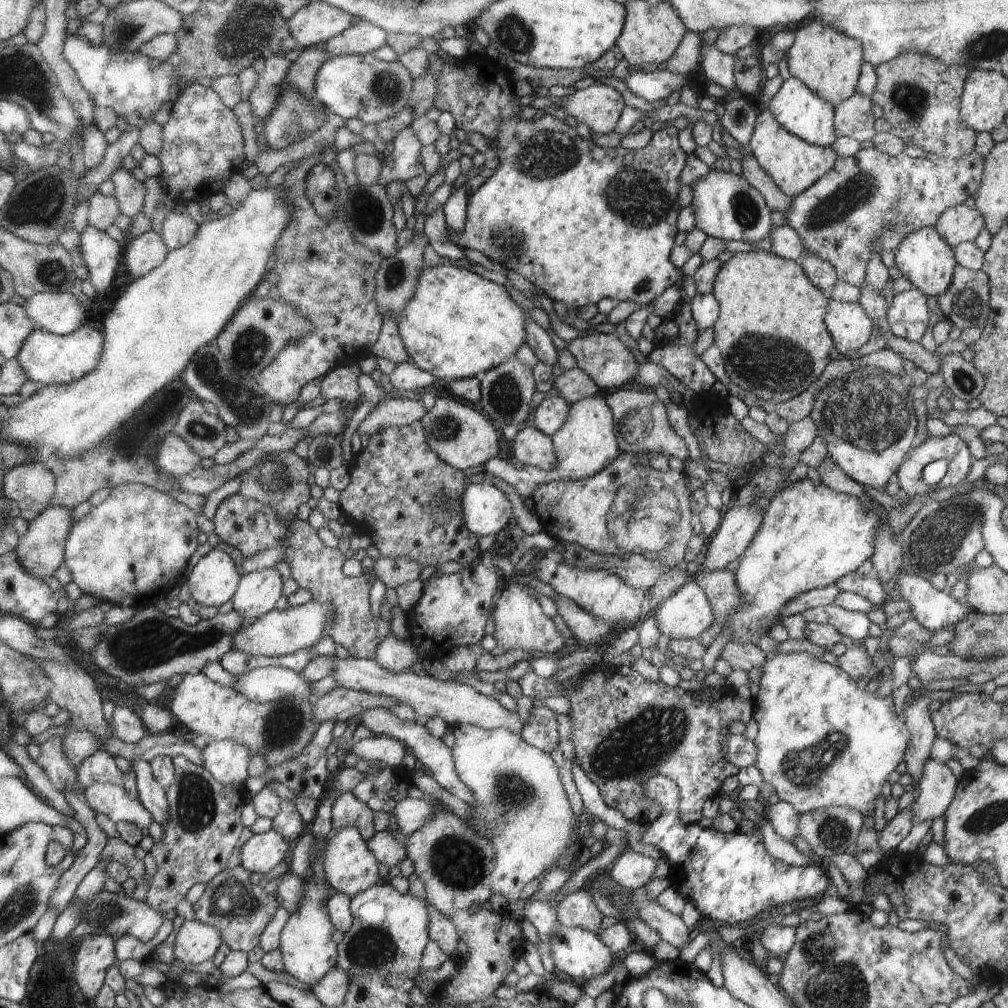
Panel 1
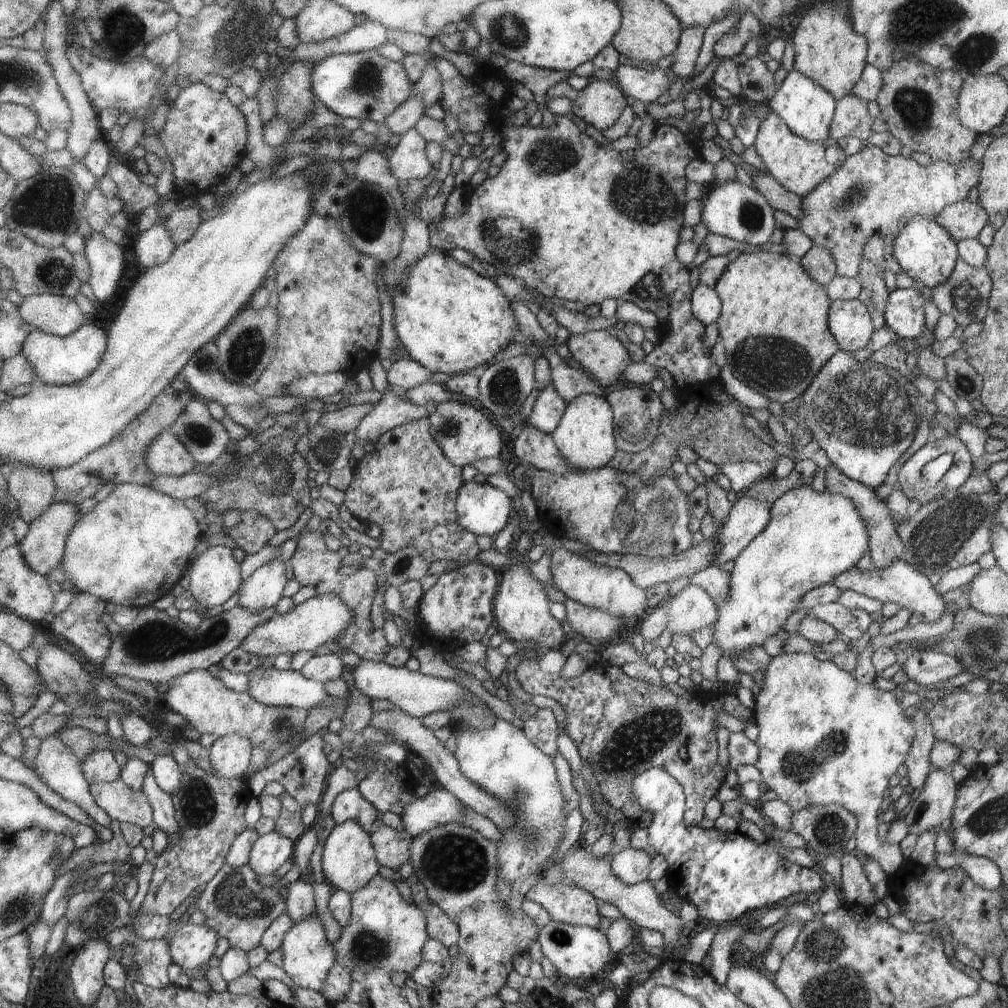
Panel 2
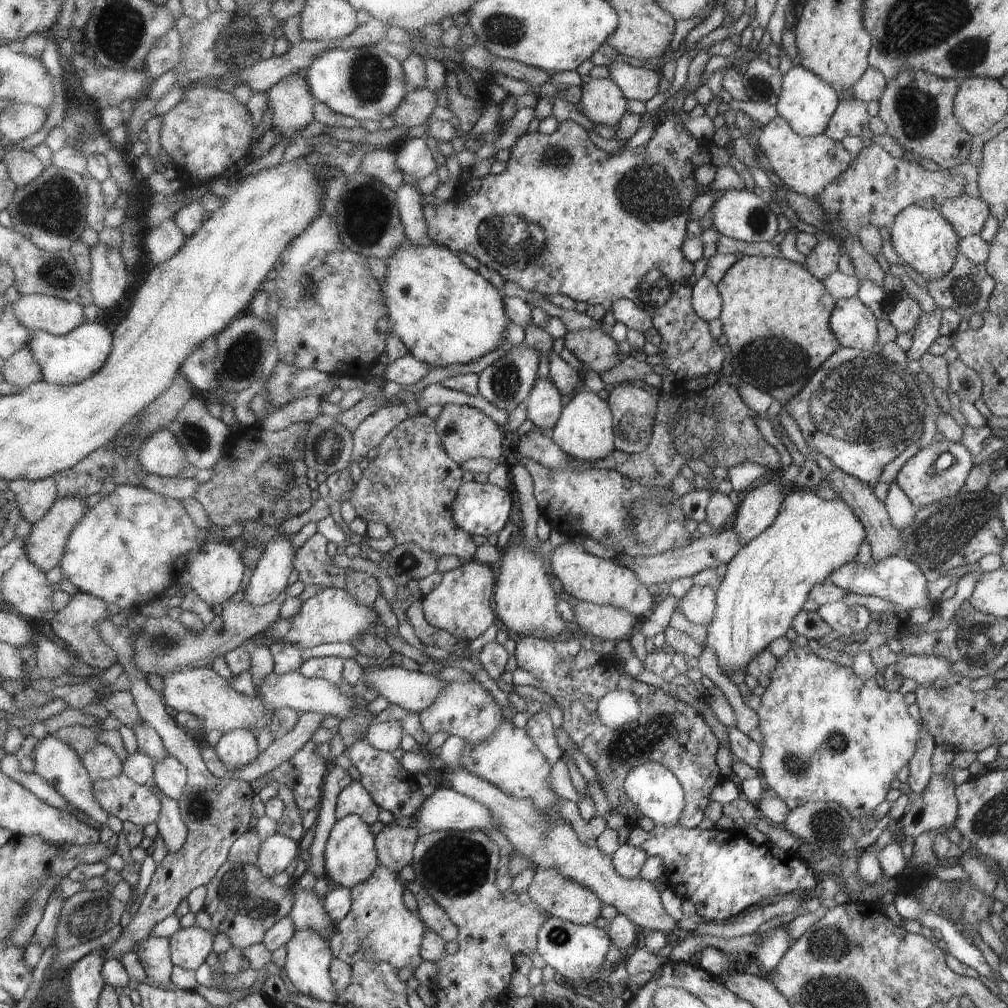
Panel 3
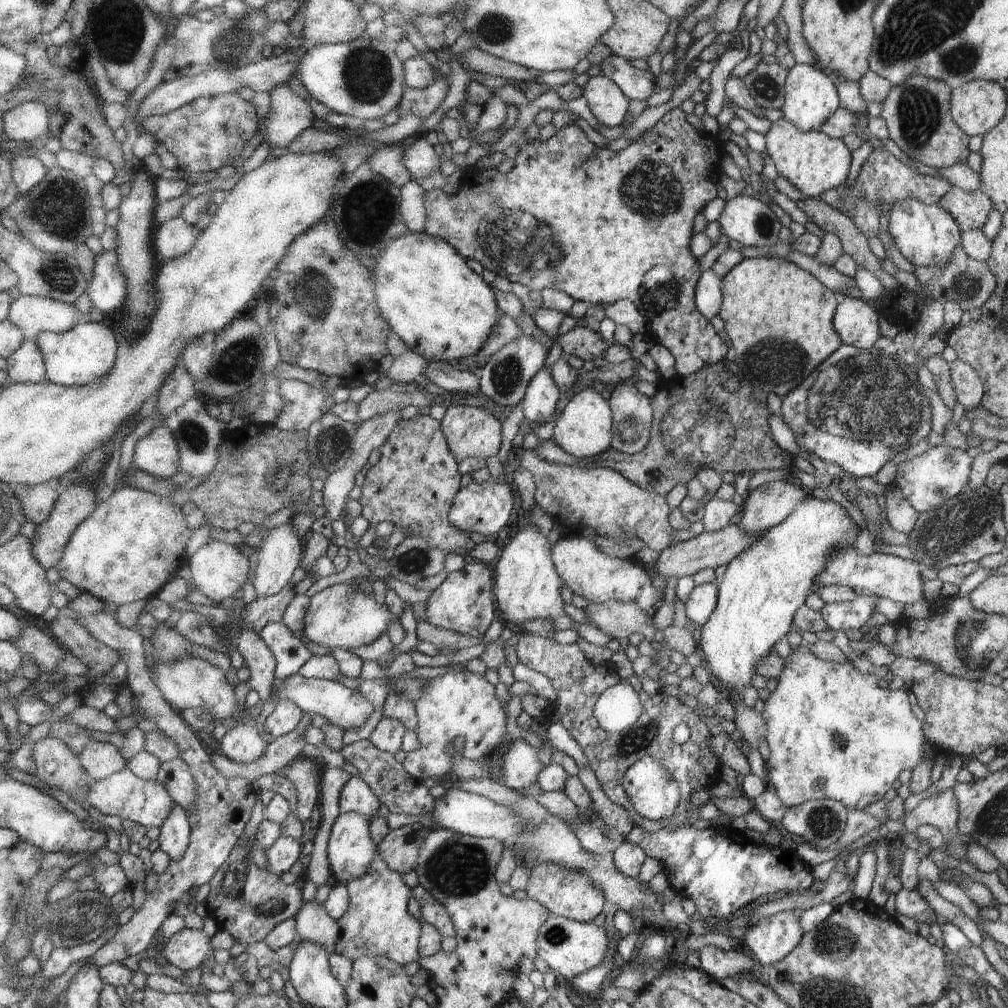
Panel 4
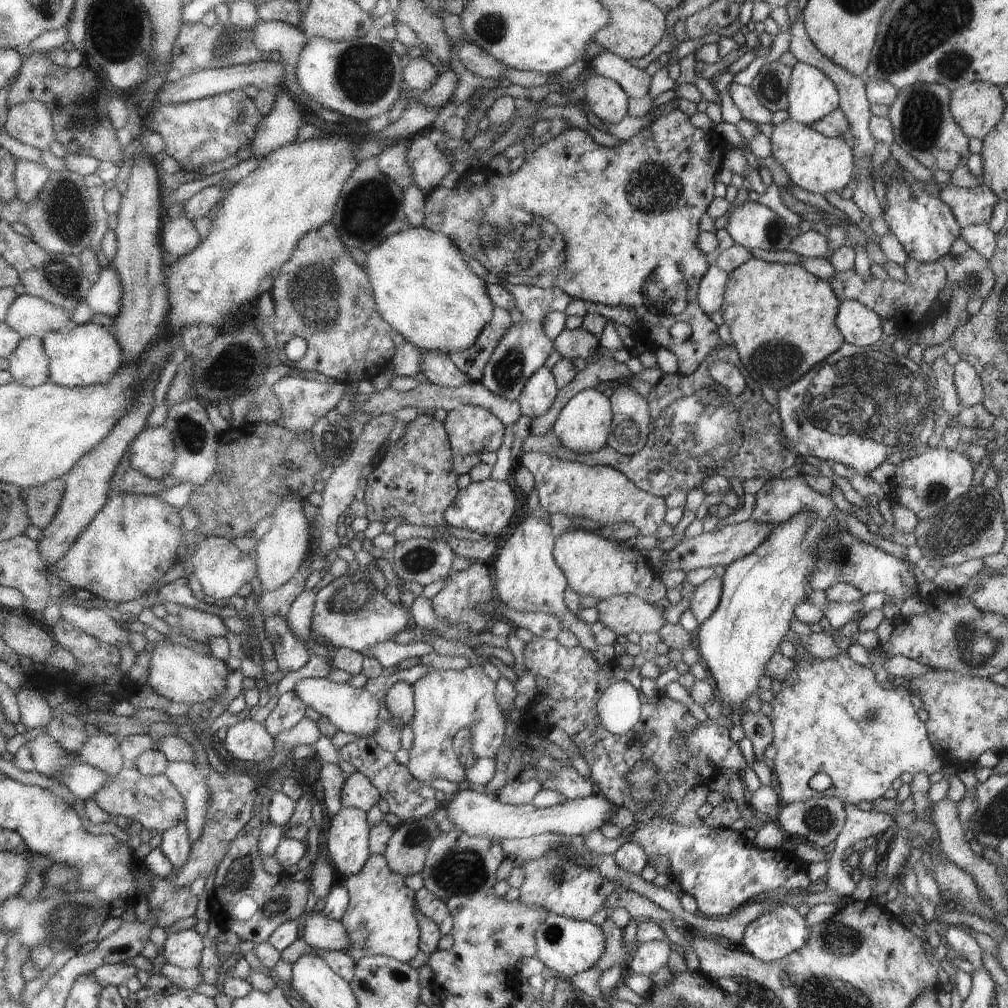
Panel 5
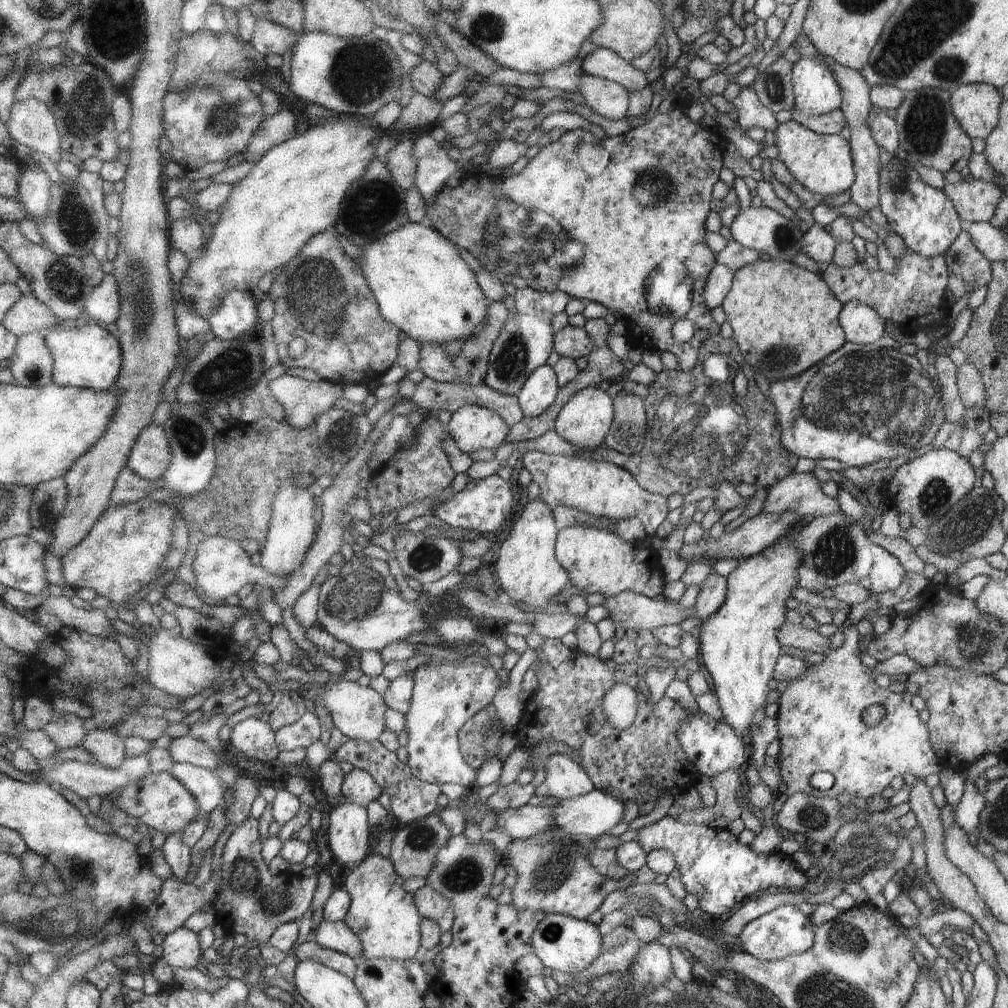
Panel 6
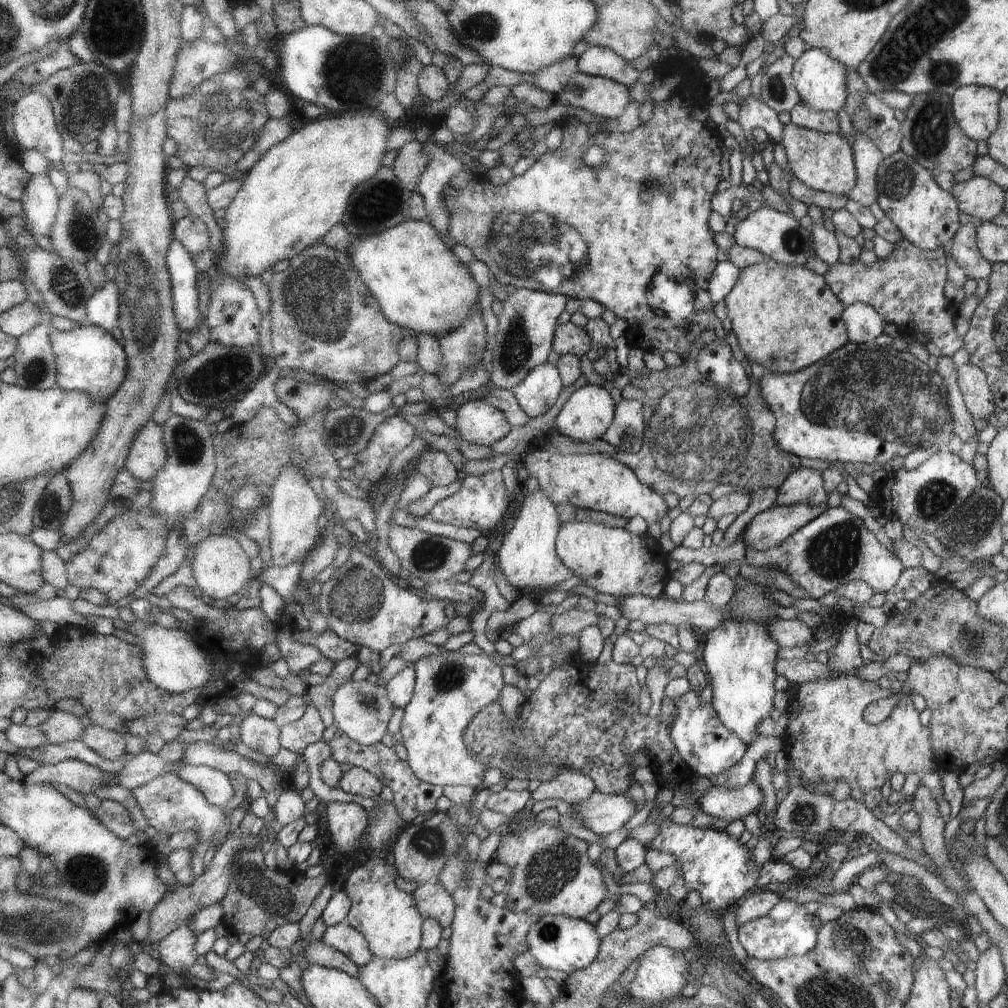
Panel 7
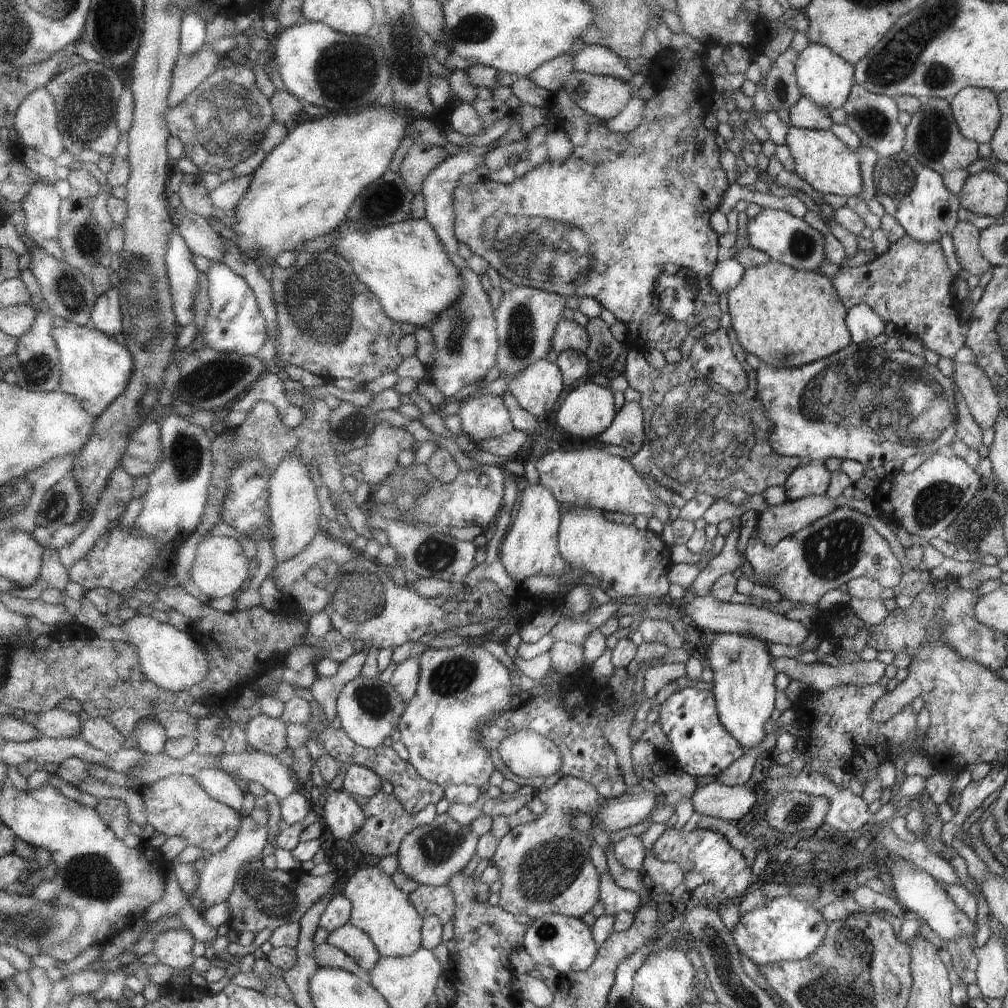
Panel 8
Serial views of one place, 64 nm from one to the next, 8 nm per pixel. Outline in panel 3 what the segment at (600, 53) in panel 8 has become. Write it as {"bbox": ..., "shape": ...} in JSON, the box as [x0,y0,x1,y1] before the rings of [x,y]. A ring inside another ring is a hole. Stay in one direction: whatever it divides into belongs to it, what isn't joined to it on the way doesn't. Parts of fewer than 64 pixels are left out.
{"bbox":[609,55,660,103],"shape":[[[619,55],[609,66],[610,79],[617,84],[625,94],[625,98],[647,103],[652,96],[658,94],[660,74],[648,68],[634,68],[624,64],[623,55]]]}

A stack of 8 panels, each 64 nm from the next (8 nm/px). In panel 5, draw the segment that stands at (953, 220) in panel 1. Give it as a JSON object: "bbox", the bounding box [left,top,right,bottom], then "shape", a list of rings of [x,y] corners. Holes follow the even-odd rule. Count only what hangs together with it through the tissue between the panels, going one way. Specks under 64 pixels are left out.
{"bbox":[939,183,999,229],"shape":[[[982,183],[971,189],[946,184],[939,198],[950,207],[962,229],[968,225],[987,225],[999,201],[994,192]]]}

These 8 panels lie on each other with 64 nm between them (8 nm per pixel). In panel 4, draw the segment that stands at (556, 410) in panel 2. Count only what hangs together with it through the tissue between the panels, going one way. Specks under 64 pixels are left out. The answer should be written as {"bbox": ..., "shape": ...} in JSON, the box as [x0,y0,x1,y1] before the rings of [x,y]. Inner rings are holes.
{"bbox":[522,368,560,425],"shape":[[[542,368],[530,382],[522,401],[525,420],[538,425],[552,421],[560,394],[549,370]]]}

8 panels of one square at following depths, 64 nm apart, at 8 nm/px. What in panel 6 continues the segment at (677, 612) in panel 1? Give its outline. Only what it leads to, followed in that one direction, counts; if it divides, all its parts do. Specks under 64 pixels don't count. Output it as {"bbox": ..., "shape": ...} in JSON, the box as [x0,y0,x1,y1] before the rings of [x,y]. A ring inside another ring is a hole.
{"bbox":[695,572,727,619],"shape":[[[716,572],[710,573],[710,576],[701,584],[695,600],[697,614],[702,619],[713,615],[723,603],[726,591],[727,580],[725,577]]]}

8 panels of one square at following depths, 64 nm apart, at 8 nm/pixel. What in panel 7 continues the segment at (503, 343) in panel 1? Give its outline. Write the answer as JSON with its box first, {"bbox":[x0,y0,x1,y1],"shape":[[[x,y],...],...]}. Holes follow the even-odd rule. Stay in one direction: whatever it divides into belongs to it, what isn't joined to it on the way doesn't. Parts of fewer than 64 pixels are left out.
{"bbox":[349,219,480,337],"shape":[[[406,219],[404,222],[385,230],[384,232],[356,238],[354,250],[349,257],[353,261],[361,277],[369,289],[381,303],[381,313],[391,323],[410,328],[418,334],[444,337],[451,331],[456,331],[474,315],[479,304],[480,290],[472,278],[466,264],[462,263],[432,223],[428,220],[415,221]]]}

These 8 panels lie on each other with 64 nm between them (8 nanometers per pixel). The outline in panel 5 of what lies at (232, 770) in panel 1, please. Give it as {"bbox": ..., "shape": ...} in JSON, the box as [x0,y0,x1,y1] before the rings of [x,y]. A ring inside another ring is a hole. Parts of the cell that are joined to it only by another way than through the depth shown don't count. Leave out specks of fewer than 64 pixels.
{"bbox":[223,715,276,763],"shape":[[[243,715],[235,726],[228,729],[223,745],[223,754],[229,759],[257,763],[272,754],[276,742],[263,724]]]}

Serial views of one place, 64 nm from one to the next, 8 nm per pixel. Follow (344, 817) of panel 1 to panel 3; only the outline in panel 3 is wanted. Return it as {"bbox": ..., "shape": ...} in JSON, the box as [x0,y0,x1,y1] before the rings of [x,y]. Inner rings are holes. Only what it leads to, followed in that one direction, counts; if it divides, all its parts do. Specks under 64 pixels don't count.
{"bbox":[335,781,381,826],"shape":[[[360,781],[350,783],[337,796],[335,815],[337,819],[348,815],[358,815],[368,826],[378,821],[381,810],[372,800],[371,794],[360,784]]]}

